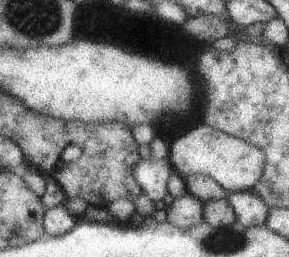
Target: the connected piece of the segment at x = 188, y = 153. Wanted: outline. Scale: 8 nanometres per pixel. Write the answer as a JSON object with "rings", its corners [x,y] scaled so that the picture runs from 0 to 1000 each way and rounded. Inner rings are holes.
{"rings":[[[682,471],[661,506],[647,506],[640,521],[612,529],[612,537],[588,541],[588,623],[606,661],[612,661],[626,685],[644,689],[657,677],[709,677],[730,685],[737,700],[747,700],[789,751],[841,747],[869,739],[879,724],[889,724],[889,708],[903,700],[910,665],[917,654],[917,591],[903,576],[889,576],[882,560],[841,545],[841,537],[820,537],[785,514],[751,506],[716,482]]]}

